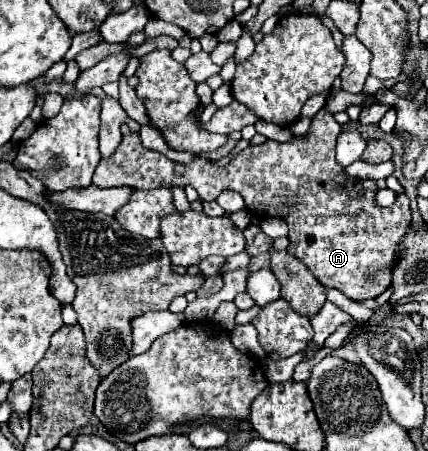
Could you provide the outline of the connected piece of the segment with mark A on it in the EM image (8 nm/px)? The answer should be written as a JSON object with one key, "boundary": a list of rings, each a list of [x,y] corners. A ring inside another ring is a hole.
{"boundary":[[[320,110],[314,116],[312,126],[306,136],[294,136],[286,144],[278,144],[274,140],[266,140],[260,146],[250,144],[240,154],[236,154],[226,166],[216,166],[204,156],[196,156],[190,164],[172,162],[164,154],[144,148],[140,142],[140,136],[126,128],[126,136],[118,144],[116,152],[110,158],[102,158],[98,162],[92,184],[100,188],[130,186],[130,188],[142,190],[160,188],[162,184],[166,188],[192,186],[200,194],[202,200],[216,200],[224,190],[234,190],[242,194],[250,214],[288,220],[288,226],[290,226],[288,252],[296,256],[298,260],[302,260],[324,286],[342,290],[344,296],[360,302],[360,300],[380,296],[392,284],[390,274],[398,260],[396,250],[412,226],[412,212],[410,212],[410,200],[406,196],[400,196],[388,208],[378,206],[376,182],[370,178],[354,178],[346,174],[346,168],[340,166],[334,158],[334,146],[336,146],[336,138],[340,130],[342,126],[334,120],[334,116],[328,116],[324,110]]]}

